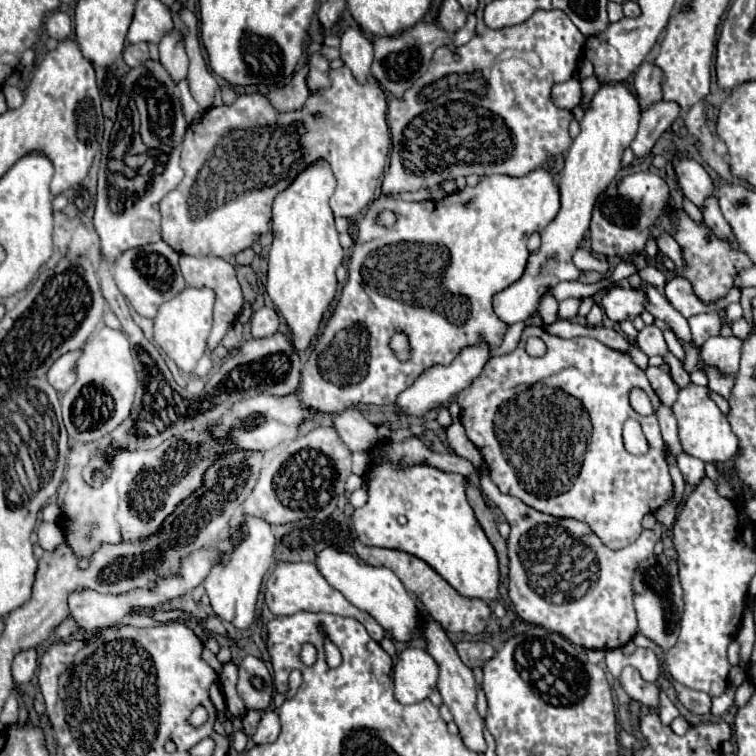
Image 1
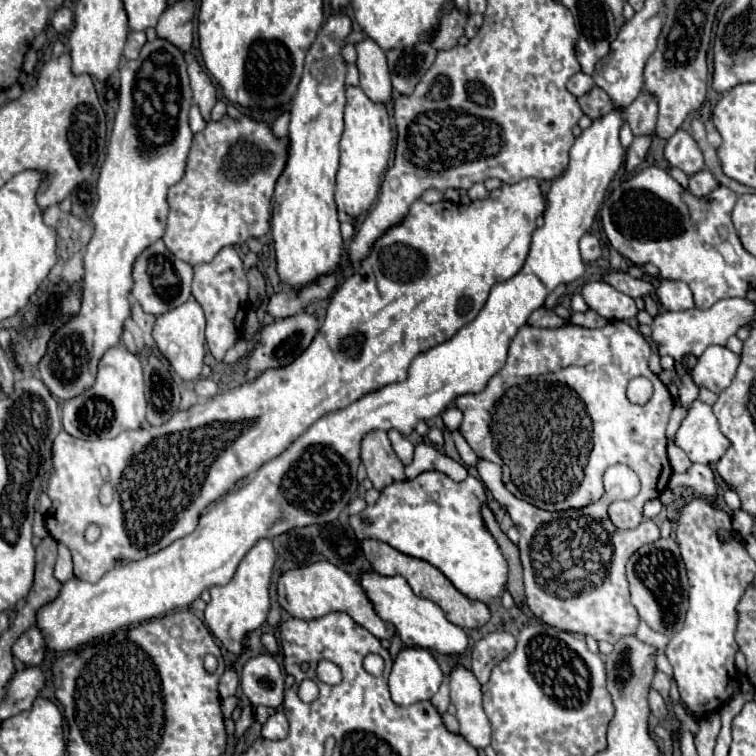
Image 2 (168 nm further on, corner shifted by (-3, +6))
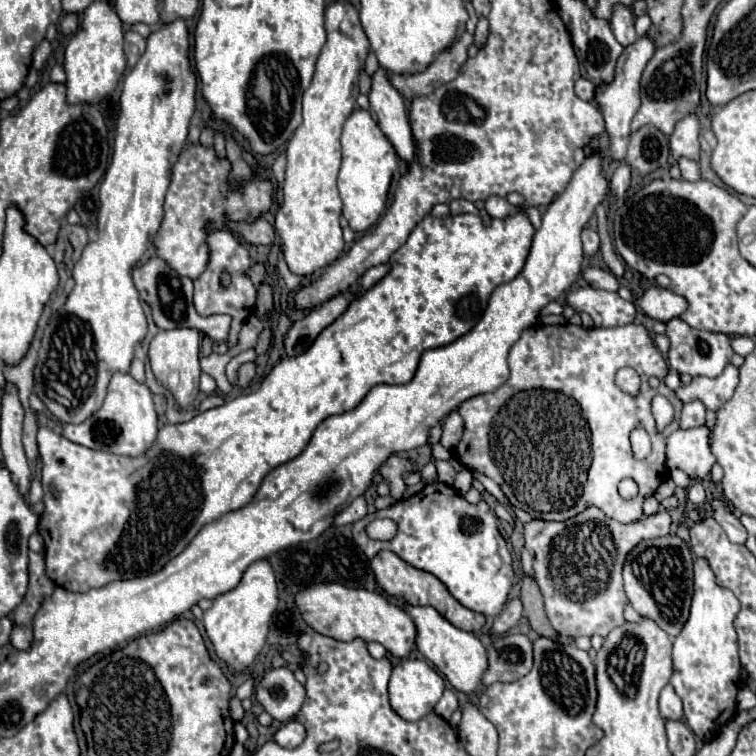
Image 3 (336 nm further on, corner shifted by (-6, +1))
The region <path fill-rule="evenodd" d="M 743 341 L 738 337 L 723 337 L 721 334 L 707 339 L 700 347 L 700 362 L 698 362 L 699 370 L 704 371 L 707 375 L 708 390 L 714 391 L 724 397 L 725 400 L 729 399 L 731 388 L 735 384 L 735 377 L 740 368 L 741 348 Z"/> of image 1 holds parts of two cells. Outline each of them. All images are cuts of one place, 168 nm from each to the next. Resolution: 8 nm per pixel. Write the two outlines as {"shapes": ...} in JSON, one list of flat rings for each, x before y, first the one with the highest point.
{"shapes":[[[721,334,707,339,700,347,700,360,704,366,713,367,714,370,721,371,722,374,737,374,740,368,741,348,743,341,738,337,723,337]],[[701,361,698,362,698,366,699,370,704,371,705,375,707,375,708,390,712,390,728,400,731,388,735,384,736,374,722,374,721,371,714,370,713,367,704,366]]]}

